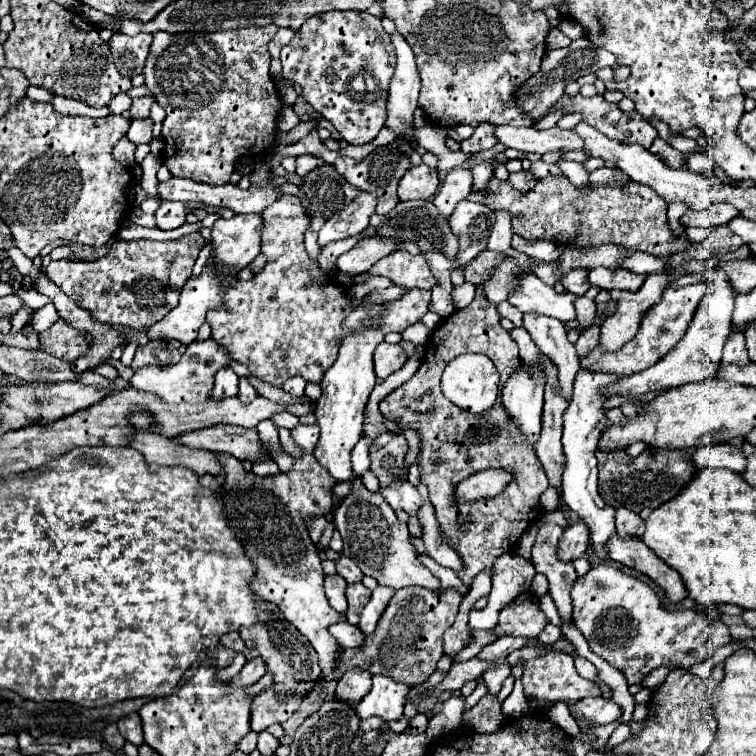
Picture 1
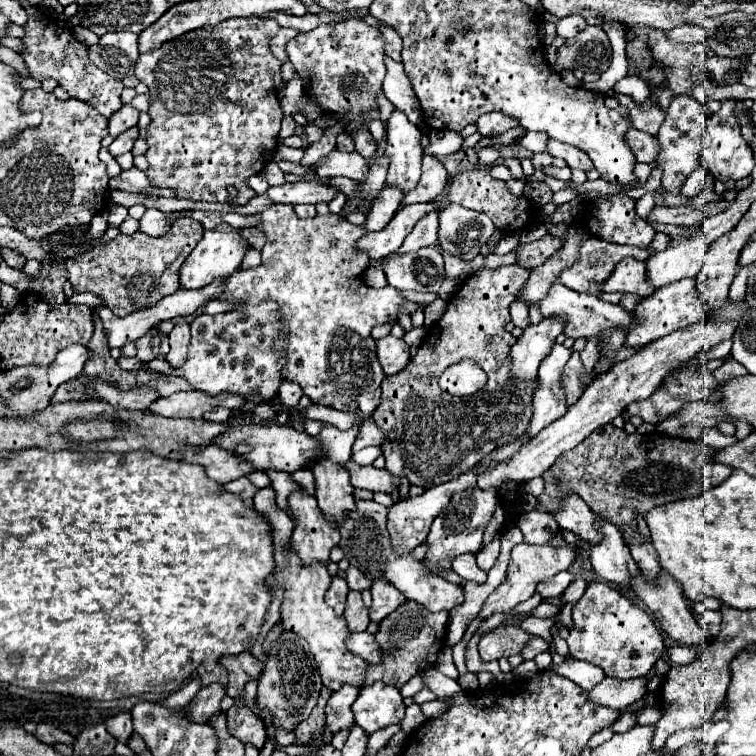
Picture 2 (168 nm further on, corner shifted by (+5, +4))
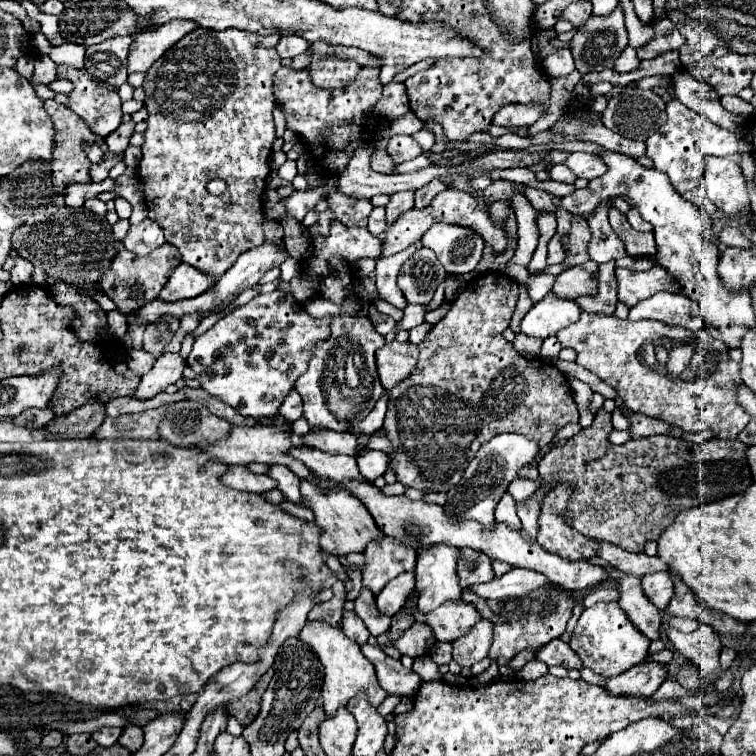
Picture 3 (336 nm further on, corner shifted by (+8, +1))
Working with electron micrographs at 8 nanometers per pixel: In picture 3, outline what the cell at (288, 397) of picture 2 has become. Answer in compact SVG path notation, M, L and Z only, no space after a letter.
M292 390L292 392L286 396L286 400L282 402L282 406L280 406L278 412L280 412L286 420L290 420L290 422L298 420L298 418L302 416L302 398L300 398L300 394L298 394L296 390Z

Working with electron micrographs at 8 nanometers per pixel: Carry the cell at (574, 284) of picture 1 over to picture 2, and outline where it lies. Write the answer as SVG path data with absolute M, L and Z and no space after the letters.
M591 237L581 245L579 261L561 273L559 283L579 293L599 295L603 281L613 273L615 265L621 259L633 257L638 261L645 261L649 255L651 253L647 249L637 249Z

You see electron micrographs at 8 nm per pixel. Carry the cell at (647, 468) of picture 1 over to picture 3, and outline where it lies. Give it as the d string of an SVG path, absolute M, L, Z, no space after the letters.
M600 408L590 428L580 430L564 446L554 446L538 462L540 486L548 480L558 484L570 484L572 494L568 498L568 508L564 512L566 524L582 532L584 536L612 542L628 552L644 552L646 542L658 540L662 528L672 524L680 510L688 510L706 502L716 502L742 492L752 484L752 476L746 464L746 444L738 440L708 440L704 444L694 444L674 436L648 436L640 440L628 440L626 444L614 446L608 436L612 432L611 415Z

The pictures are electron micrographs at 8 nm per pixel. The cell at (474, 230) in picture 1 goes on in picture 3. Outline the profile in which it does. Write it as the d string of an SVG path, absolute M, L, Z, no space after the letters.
M434 224L420 242L436 252L448 274L474 270L486 246L482 236L478 236L472 228L462 228L460 224Z

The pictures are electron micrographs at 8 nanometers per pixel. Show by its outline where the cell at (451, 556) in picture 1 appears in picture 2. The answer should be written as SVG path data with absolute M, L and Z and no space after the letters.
M471 553L461 555L461 557L455 557L455 559L453 559L453 571L455 571L457 575L461 575L463 579L477 581L477 583L483 583L483 581L487 579L487 573L477 567L475 555L471 555Z

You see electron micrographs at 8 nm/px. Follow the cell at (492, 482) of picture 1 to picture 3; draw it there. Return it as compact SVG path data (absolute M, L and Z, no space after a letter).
M380 536L372 540L366 550L366 568L362 572L362 582L374 594L378 594L384 584L402 572L410 572L416 566L416 548L402 546L390 536Z

